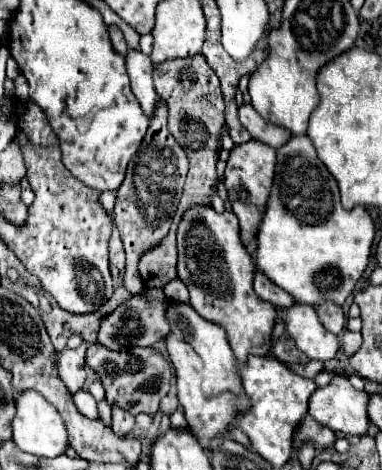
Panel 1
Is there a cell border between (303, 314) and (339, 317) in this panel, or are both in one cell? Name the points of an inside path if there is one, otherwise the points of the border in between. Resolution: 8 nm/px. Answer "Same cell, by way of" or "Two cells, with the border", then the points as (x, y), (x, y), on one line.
Two cells, with the border (315, 308), (315, 311), (317, 312), (318, 318), (321, 320), (323, 327), (329, 333), (332, 333), (333, 335), (337, 336)

